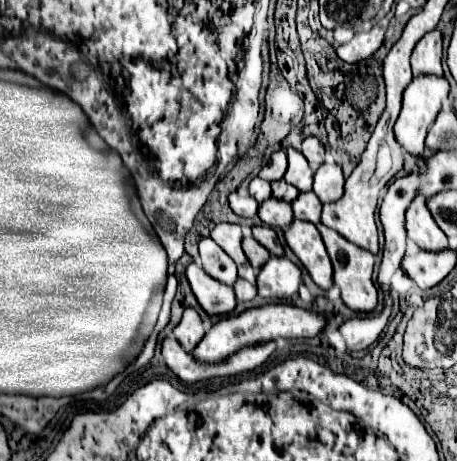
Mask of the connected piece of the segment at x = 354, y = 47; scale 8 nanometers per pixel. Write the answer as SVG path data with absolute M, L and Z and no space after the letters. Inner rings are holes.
M373 26L369 32L355 34L347 44L341 44L335 52L343 62L355 64L359 60L369 58L383 44L385 30L381 26Z

